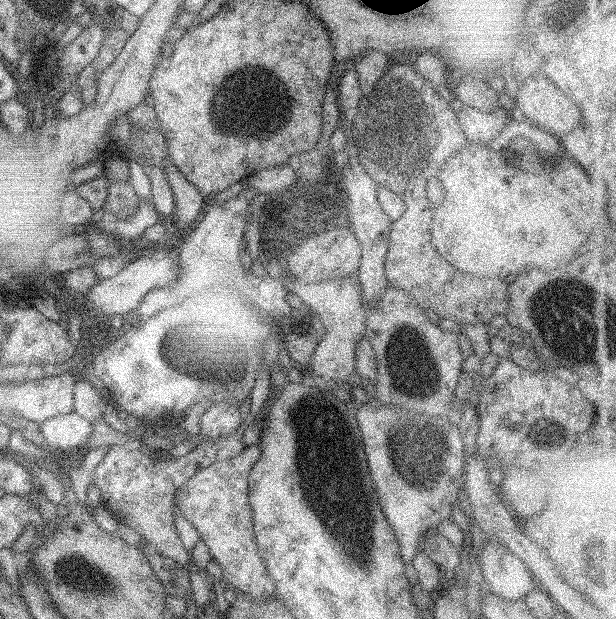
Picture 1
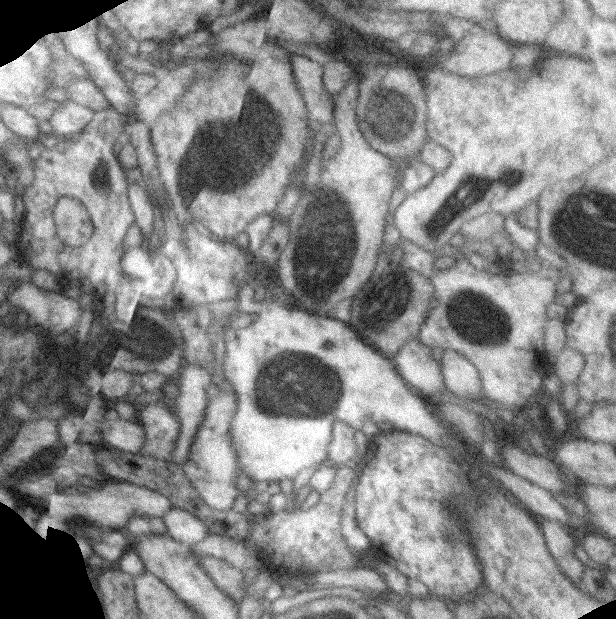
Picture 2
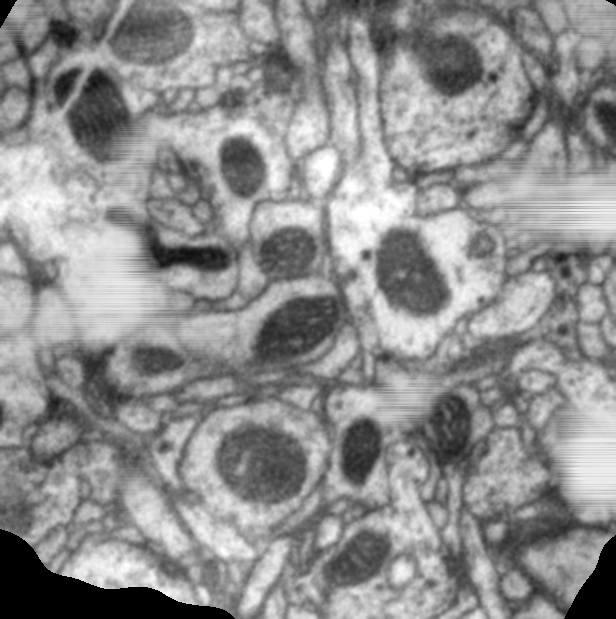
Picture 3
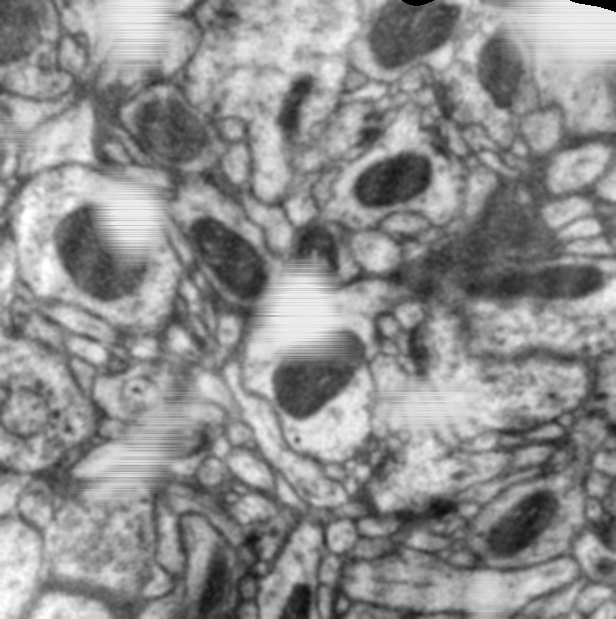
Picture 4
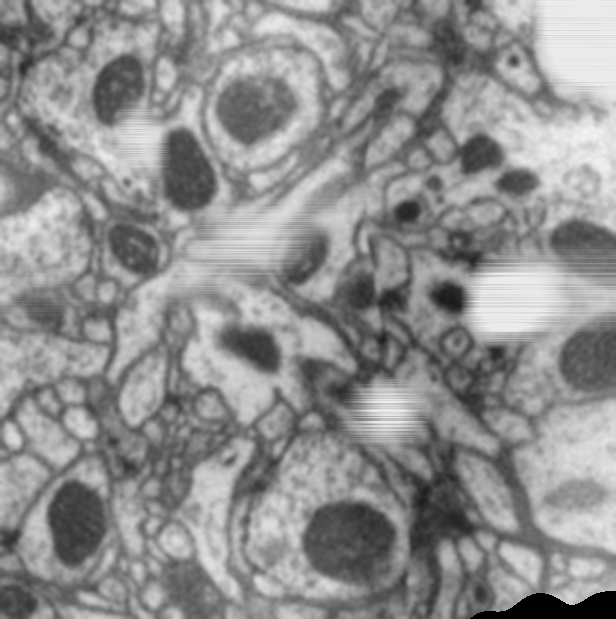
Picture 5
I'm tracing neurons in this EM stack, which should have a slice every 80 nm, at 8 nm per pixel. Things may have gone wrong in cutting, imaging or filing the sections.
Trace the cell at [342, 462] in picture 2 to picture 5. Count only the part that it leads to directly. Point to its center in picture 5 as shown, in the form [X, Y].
[281, 420]

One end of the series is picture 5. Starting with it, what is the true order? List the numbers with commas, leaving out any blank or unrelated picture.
5, 3, 2, 4, 1

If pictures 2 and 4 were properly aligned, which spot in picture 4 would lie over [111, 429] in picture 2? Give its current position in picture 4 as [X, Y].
[243, 507]

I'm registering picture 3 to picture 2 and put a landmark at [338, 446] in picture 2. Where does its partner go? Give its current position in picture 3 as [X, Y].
[443, 206]

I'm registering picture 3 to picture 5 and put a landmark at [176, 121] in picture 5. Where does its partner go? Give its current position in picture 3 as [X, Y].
[337, 498]

